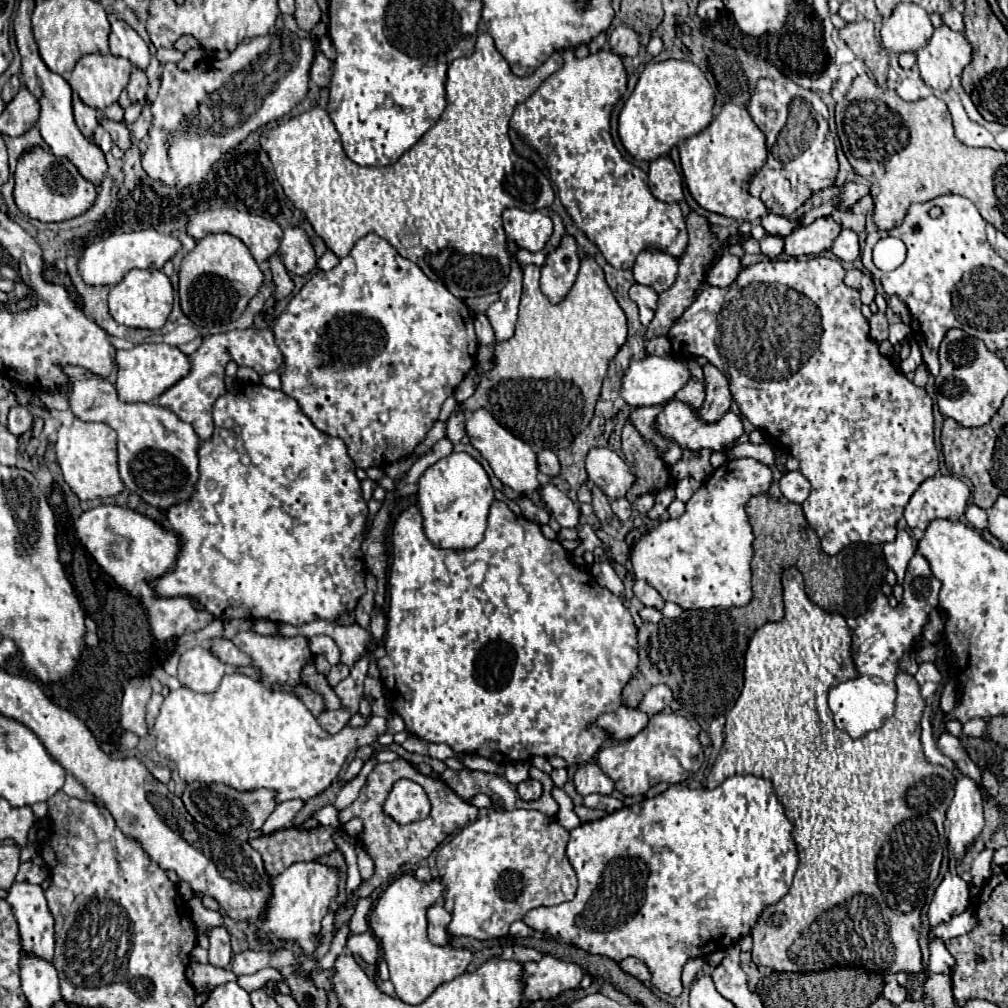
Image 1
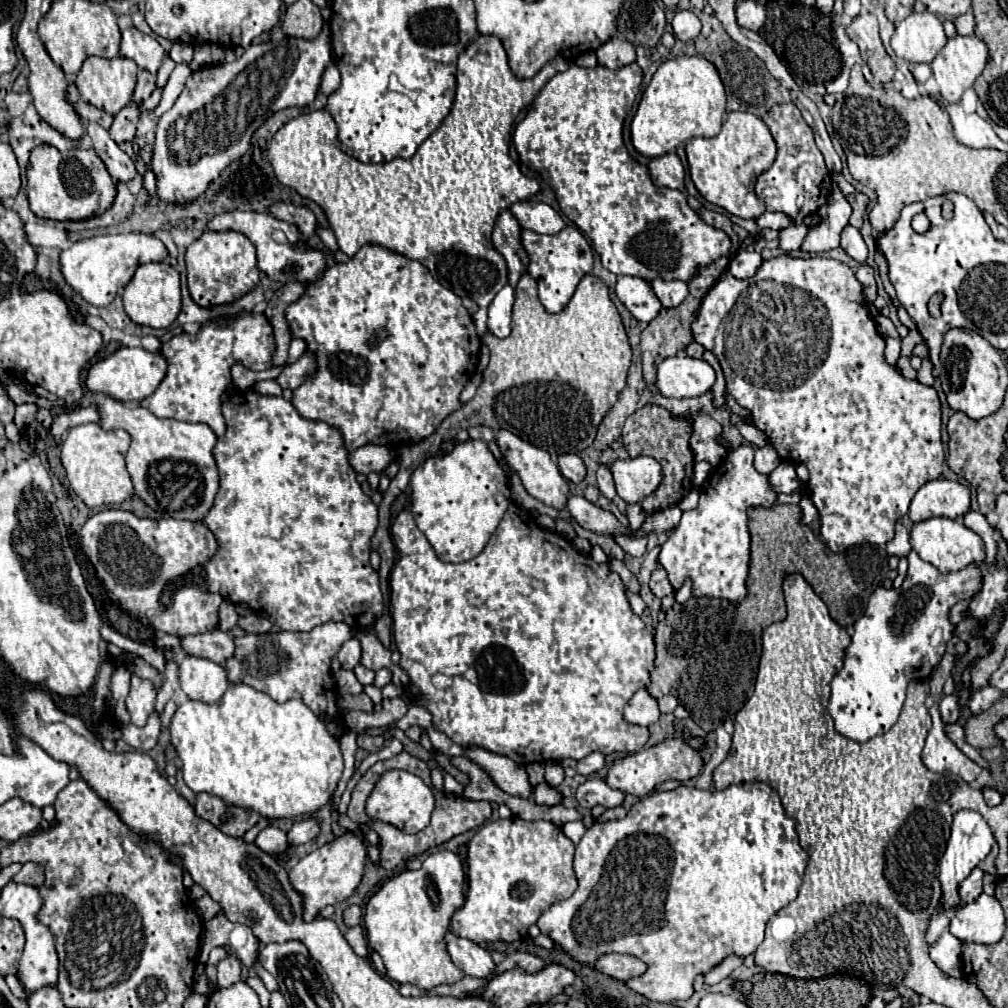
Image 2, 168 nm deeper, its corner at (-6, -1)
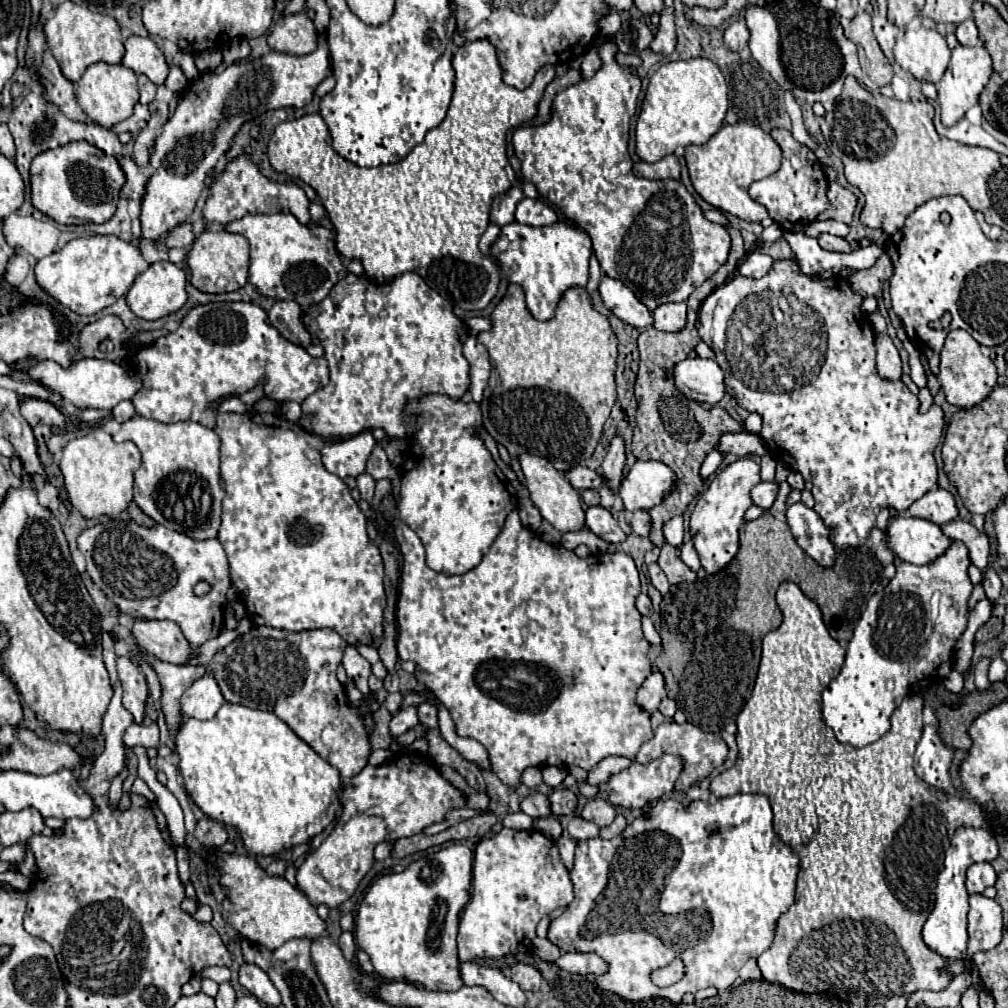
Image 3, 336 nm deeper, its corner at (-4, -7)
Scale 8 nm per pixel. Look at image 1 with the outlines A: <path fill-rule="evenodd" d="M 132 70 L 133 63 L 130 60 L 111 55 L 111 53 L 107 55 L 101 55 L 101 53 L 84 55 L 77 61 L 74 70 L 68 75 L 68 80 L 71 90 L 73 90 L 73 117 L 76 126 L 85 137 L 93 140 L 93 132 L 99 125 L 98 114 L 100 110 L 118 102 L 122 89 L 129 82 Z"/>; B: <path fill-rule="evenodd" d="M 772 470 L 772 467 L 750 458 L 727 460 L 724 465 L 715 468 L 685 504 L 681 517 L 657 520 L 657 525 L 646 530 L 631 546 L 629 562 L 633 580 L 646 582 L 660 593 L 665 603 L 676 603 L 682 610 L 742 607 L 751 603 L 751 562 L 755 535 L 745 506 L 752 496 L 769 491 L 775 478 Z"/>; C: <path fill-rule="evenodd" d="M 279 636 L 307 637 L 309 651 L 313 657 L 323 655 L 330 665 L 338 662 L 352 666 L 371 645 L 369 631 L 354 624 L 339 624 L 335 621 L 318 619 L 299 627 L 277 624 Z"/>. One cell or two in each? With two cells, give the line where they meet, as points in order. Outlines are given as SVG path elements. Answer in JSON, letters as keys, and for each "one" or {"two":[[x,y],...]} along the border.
{"A":{"two":[[73,92],[83,102],[99,111]]},"B":"one","C":{"two":[[307,638],[316,634],[328,635],[339,650],[340,661]]}}

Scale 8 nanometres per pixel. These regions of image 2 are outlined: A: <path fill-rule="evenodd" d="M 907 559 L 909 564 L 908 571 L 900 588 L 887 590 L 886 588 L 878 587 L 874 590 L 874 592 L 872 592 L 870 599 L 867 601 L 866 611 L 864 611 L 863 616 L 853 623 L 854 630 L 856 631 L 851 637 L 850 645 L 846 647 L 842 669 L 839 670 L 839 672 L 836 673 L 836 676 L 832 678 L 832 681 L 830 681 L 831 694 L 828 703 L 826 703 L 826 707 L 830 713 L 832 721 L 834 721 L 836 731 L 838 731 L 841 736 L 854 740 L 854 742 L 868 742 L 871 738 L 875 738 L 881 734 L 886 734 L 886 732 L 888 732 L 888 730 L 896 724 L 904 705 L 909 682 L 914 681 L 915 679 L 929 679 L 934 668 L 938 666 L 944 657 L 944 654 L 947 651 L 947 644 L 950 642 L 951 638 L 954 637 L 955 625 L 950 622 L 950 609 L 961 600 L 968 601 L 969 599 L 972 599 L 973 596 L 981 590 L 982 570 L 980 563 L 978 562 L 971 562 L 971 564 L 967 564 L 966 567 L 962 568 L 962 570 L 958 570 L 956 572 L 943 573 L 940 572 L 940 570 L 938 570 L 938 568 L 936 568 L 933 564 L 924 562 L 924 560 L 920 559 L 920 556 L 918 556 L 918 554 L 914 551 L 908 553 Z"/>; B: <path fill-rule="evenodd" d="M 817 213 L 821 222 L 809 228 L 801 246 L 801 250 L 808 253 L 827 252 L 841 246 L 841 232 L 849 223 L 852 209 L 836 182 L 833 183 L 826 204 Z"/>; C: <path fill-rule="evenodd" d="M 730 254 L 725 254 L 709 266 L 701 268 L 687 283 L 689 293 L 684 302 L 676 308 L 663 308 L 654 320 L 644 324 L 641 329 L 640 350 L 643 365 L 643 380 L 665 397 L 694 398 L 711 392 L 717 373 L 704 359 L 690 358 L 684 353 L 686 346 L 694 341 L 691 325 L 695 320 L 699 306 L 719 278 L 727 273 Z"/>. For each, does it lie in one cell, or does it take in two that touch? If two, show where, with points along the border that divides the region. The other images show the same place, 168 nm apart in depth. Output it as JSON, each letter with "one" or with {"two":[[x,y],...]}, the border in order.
{"A":"one","B":"one","C":{"two":[[683,352],[667,356],[656,367],[654,387]]}}

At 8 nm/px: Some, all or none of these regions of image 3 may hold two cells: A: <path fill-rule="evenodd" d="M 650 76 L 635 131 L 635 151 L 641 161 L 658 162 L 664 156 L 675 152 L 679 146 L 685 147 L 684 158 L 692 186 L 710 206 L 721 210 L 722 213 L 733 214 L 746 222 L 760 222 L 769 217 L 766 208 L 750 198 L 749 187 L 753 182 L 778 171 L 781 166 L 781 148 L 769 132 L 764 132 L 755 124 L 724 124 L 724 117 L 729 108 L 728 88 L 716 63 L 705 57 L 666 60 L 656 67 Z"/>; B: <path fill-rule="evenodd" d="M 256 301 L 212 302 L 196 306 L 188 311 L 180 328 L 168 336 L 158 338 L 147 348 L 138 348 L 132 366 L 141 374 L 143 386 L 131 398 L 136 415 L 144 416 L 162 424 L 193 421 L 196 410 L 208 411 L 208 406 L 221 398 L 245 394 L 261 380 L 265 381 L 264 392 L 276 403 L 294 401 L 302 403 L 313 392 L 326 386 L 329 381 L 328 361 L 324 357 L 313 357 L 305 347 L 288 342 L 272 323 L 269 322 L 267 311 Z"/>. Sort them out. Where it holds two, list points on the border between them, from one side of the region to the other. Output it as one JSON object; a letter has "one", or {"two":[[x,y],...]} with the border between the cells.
{"A":{"two":[[723,123],[704,143],[690,144],[685,147]]},"B":"one"}

